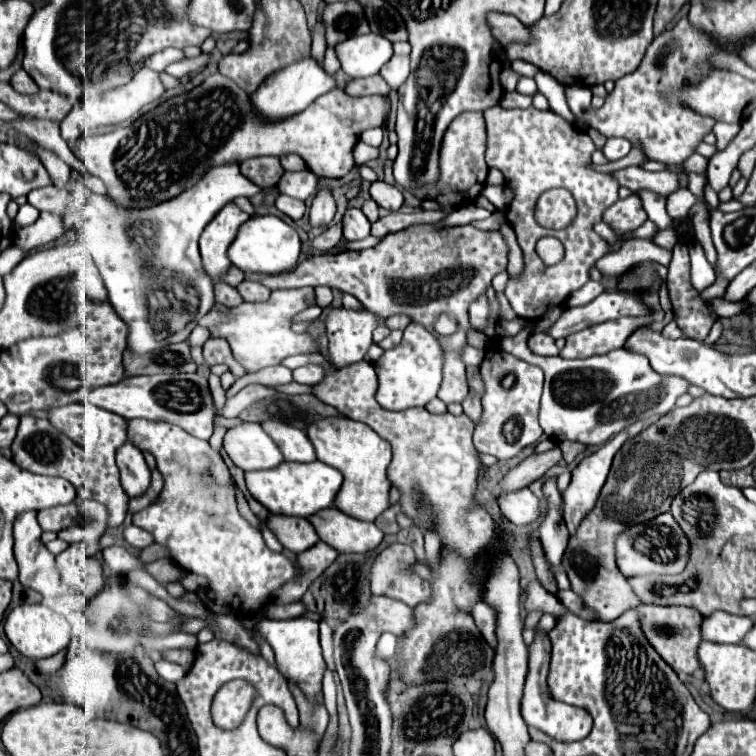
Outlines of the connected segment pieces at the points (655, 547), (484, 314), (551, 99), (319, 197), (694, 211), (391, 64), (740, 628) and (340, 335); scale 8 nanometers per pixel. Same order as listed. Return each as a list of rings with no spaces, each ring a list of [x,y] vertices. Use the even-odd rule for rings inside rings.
[[[662,513],[654,519],[648,519],[644,523],[638,523],[622,531],[614,543],[614,555],[616,555],[616,565],[624,577],[646,575],[646,573],[670,575],[670,573],[680,573],[686,567],[690,559],[690,543],[684,531],[680,531],[678,523],[672,519],[672,515]]]
[[[480,297],[470,305],[470,323],[476,331],[482,331],[488,321],[488,297]]]
[[[538,71],[538,75],[534,75],[534,81],[536,81],[536,85],[538,85],[538,91],[548,99],[550,109],[552,109],[554,113],[558,113],[562,119],[566,119],[568,123],[574,125],[576,119],[574,119],[572,111],[570,111],[568,105],[566,105],[564,85],[558,83],[556,79],[552,79],[552,77],[550,77],[548,73],[544,73],[544,71]]]
[[[320,189],[314,197],[314,201],[312,201],[312,207],[310,207],[312,227],[328,227],[334,213],[336,213],[336,205],[334,205],[332,191],[330,189]]]
[[[702,203],[694,205],[694,207],[690,209],[690,219],[692,219],[692,225],[694,225],[694,233],[696,233],[694,237],[696,237],[696,241],[704,247],[704,251],[706,251],[706,259],[710,261],[710,265],[712,265],[714,273],[718,273],[718,263],[716,263],[718,255],[716,255],[716,249],[714,249],[712,239],[710,239],[708,209],[706,209]]]
[[[394,55],[382,69],[380,75],[390,85],[390,89],[398,89],[406,77],[410,75],[410,59],[406,55]]]
[[[714,611],[702,621],[702,639],[712,643],[742,643],[746,631],[752,627],[750,617]]]
[[[330,309],[326,317],[328,329],[328,359],[336,369],[348,367],[364,359],[372,345],[372,331],[382,323],[372,311]]]

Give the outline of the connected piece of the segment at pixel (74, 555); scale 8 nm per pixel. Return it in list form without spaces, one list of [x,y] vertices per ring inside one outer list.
[[[72,543],[66,551],[56,555],[64,583],[84,595],[92,597],[104,587],[102,563],[86,553],[86,543]]]

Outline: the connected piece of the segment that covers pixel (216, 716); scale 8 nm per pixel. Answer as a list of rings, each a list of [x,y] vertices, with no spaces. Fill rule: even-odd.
[[[242,679],[226,683],[212,703],[212,719],[222,729],[234,729],[246,715],[250,703],[252,703],[252,691],[250,683],[244,683]]]

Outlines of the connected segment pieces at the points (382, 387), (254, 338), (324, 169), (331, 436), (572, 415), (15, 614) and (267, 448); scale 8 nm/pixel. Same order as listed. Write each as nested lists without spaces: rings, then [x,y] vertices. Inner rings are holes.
[[[410,323],[404,329],[402,343],[394,349],[384,351],[384,355],[376,361],[374,369],[380,383],[376,393],[378,403],[390,411],[424,407],[430,399],[436,397],[438,387],[442,383],[442,361],[444,361],[444,353],[440,351],[440,343],[436,335],[426,331],[418,323]]]
[[[312,287],[302,289],[280,289],[272,291],[270,299],[264,303],[242,303],[238,307],[224,307],[214,305],[208,315],[204,315],[198,325],[206,327],[210,331],[210,337],[224,337],[230,343],[234,359],[244,365],[250,373],[268,367],[268,365],[280,365],[282,359],[298,353],[314,353],[316,343],[300,333],[294,333],[290,329],[290,321],[298,311],[308,309],[310,305],[316,305],[316,295]]]
[[[216,73],[206,77],[200,87],[168,99],[128,127],[80,139],[78,155],[88,173],[104,181],[108,197],[118,205],[152,207],[180,195],[216,165],[242,163],[260,155],[280,157],[296,153],[314,175],[344,177],[356,165],[352,149],[360,135],[366,129],[382,127],[388,111],[386,95],[348,97],[344,89],[334,89],[320,95],[298,115],[278,123],[266,123],[256,115],[248,93],[240,91],[232,79]],[[128,191],[132,191],[132,199],[128,199]]]
[[[326,417],[308,425],[306,435],[314,445],[316,459],[338,469],[344,475],[344,483],[334,499],[334,507],[360,521],[374,521],[384,509],[388,509],[390,481],[386,469],[392,459],[390,443],[374,433],[368,425],[350,421],[346,417]]]
[[[486,329],[486,335],[502,347],[502,351],[516,355],[518,359],[538,365],[544,375],[544,393],[540,403],[540,427],[552,441],[578,441],[584,445],[602,445],[620,431],[628,429],[636,421],[666,415],[674,409],[676,399],[684,395],[690,383],[682,377],[658,375],[644,355],[636,355],[628,349],[614,349],[606,355],[594,355],[586,359],[562,359],[562,357],[538,357],[534,355],[526,339],[528,329],[522,329],[514,337],[498,337],[494,329]]]
[[[36,603],[36,605],[18,605],[14,607],[4,623],[4,633],[8,641],[24,655],[30,659],[44,659],[52,657],[58,651],[66,649],[70,643],[70,627],[64,617],[54,613],[52,609]]]
[[[244,423],[228,429],[224,435],[224,451],[242,471],[272,469],[284,461],[276,443],[268,439],[258,423]]]

